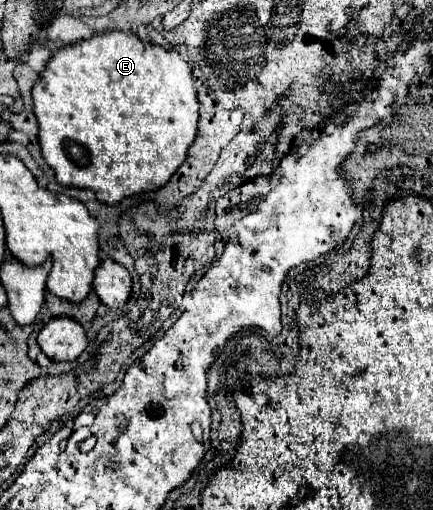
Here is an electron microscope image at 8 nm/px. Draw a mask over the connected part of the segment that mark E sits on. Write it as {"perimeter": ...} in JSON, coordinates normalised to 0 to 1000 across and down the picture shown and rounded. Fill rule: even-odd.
{"perimeter":[[[240,61],[240,65],[212,69],[208,76],[162,84],[162,88],[134,96],[115,112],[115,120],[106,124],[102,139],[92,143],[88,159],[74,171],[79,225],[83,225],[88,249],[92,249],[88,276],[92,276],[92,288],[97,288],[97,308],[125,331],[134,359],[185,367],[185,371],[212,371],[222,378],[222,390],[236,394],[236,398],[249,398],[249,402],[277,398],[296,382],[314,382],[314,378],[328,378],[328,375],[356,375],[365,367],[374,367],[402,343],[402,335],[425,320],[430,296],[453,269],[453,257],[457,257],[457,194],[453,194],[448,178],[453,175],[448,175],[448,159],[443,159],[443,135],[411,108],[406,96],[379,96],[360,84],[333,84],[319,69],[286,65],[286,61]]]}

